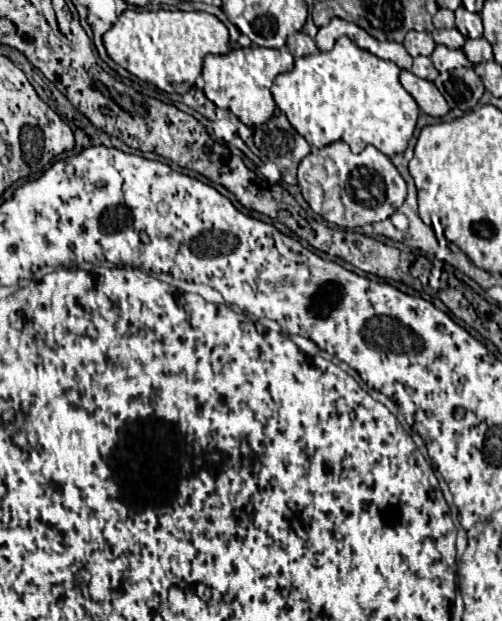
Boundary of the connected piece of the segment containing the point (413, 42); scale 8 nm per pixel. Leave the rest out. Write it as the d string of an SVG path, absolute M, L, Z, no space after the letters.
M410 31L410 33L406 35L404 47L408 49L408 53L410 53L412 57L416 57L416 55L432 55L436 43L434 43L434 39L432 39L430 33Z

